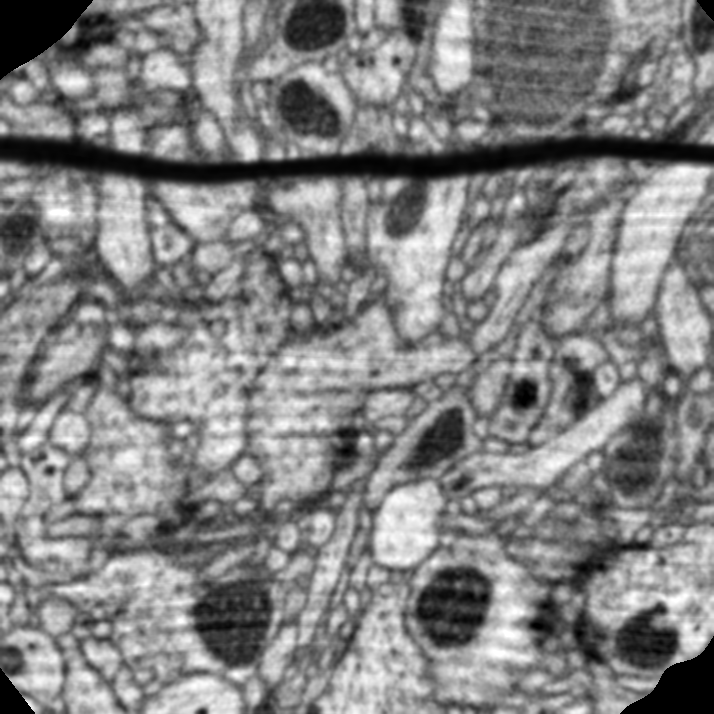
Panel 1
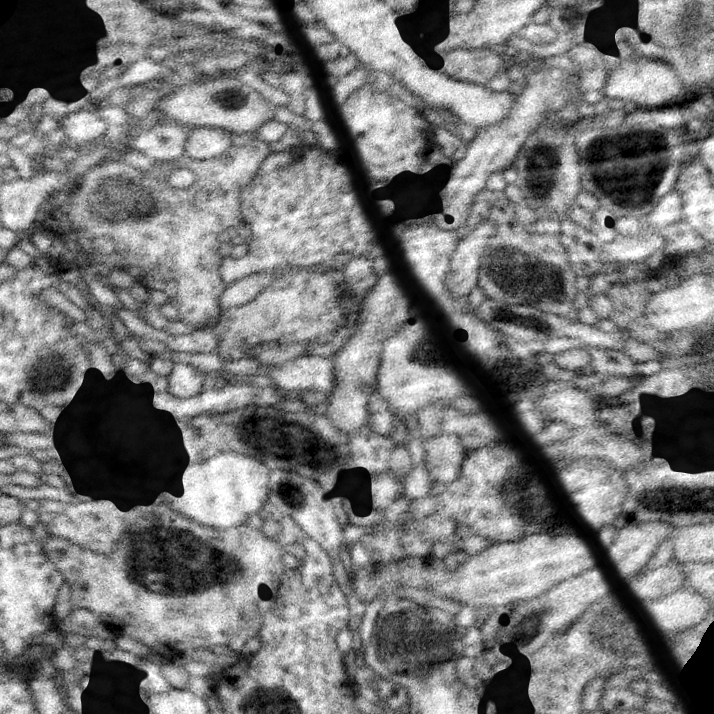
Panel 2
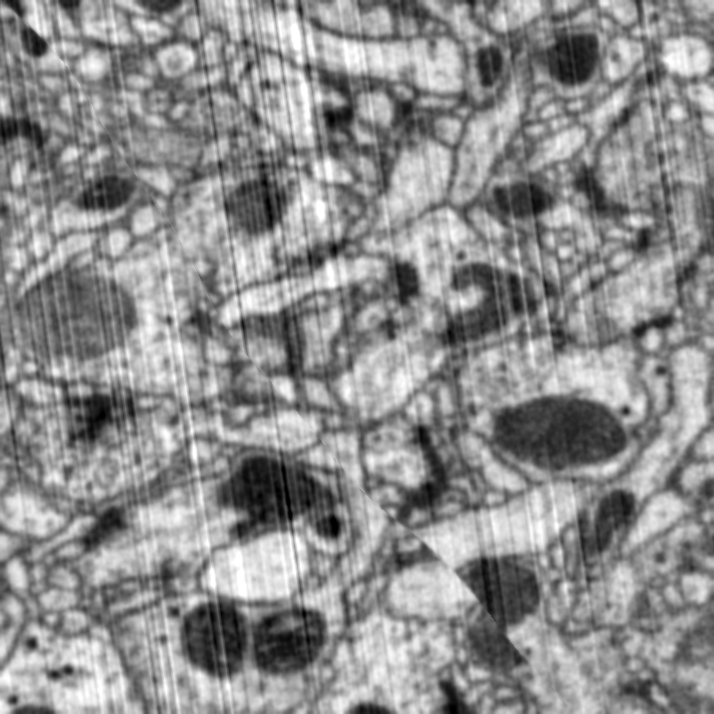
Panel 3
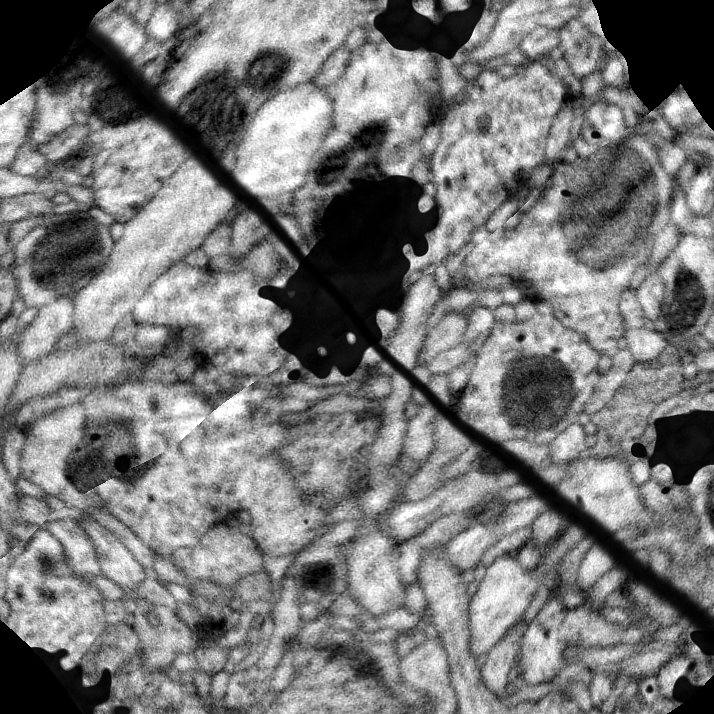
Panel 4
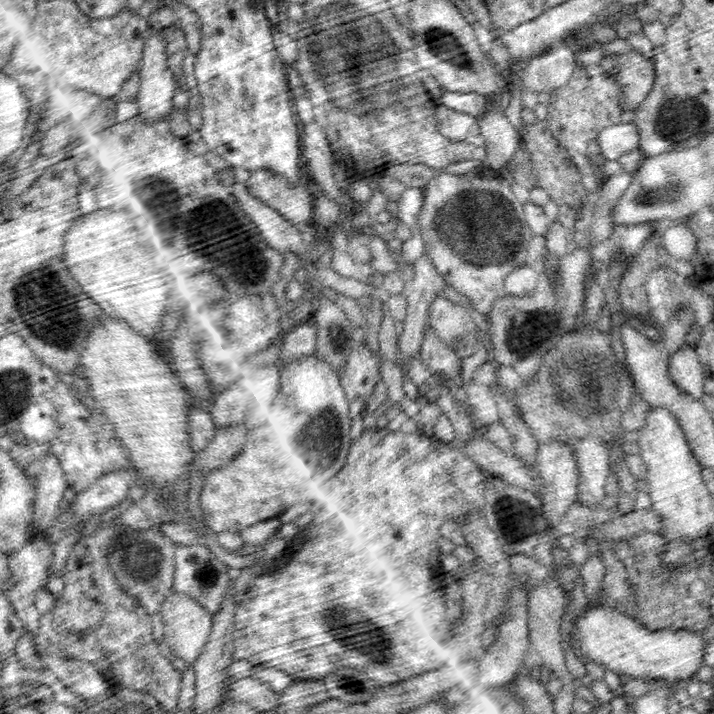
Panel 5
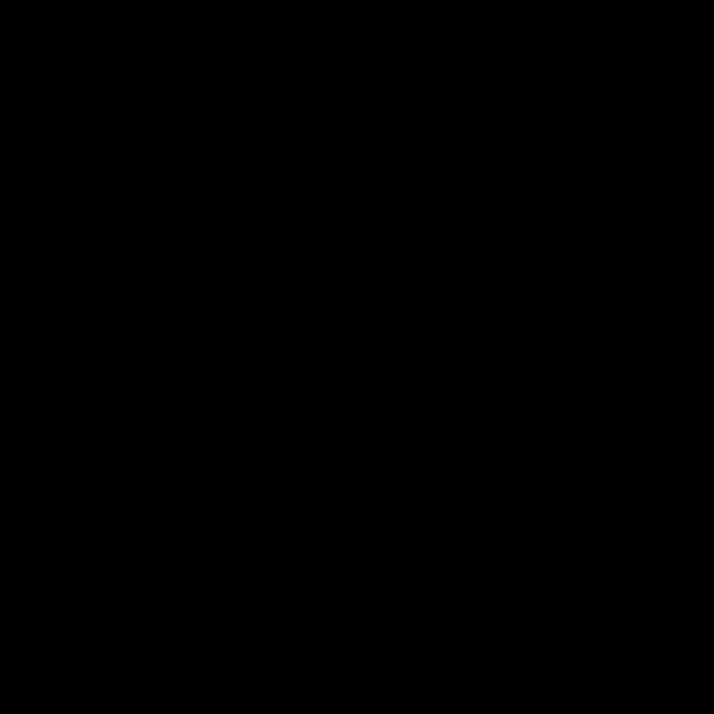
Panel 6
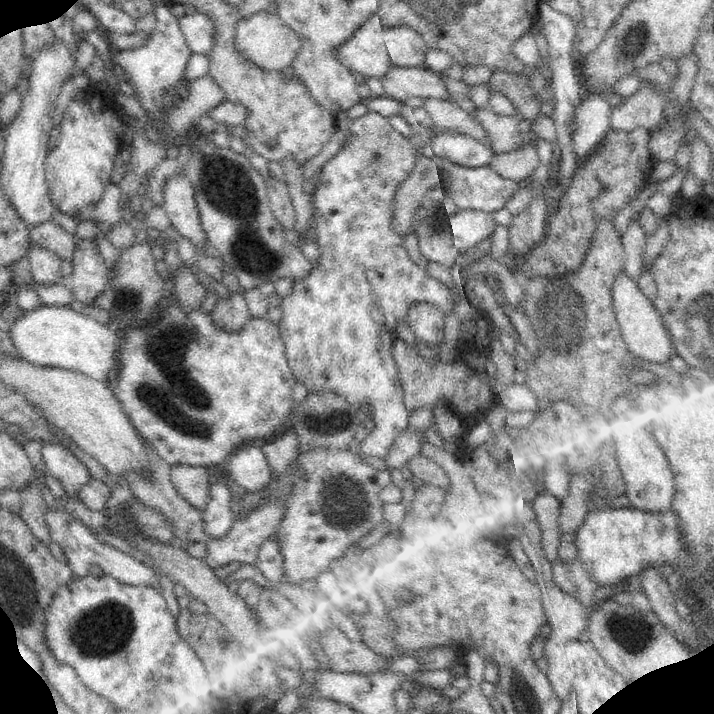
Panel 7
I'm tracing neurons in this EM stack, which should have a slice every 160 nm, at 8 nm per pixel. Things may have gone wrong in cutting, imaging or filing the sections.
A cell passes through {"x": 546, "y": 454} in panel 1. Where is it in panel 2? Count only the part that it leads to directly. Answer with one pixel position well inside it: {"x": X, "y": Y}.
{"x": 304, "y": 502}

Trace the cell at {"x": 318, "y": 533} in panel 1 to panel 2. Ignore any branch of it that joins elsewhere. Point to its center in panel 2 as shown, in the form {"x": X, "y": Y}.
{"x": 184, "y": 380}

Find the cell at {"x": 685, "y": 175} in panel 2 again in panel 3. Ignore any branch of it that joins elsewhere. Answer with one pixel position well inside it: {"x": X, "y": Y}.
{"x": 708, "y": 99}

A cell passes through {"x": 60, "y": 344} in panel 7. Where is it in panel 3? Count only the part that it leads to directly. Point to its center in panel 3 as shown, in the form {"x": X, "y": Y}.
{"x": 270, "y": 568}

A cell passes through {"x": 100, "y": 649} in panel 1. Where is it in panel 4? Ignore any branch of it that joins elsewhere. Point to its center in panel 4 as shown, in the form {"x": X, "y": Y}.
{"x": 609, "y": 123}

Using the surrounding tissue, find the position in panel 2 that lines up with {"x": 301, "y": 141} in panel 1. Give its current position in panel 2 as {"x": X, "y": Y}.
{"x": 511, "y": 196}

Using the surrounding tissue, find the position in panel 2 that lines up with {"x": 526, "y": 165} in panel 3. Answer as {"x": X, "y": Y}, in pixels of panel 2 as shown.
{"x": 555, "y": 254}

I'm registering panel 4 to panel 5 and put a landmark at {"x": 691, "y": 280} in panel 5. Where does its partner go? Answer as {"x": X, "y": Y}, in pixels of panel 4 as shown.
{"x": 612, "y": 571}

